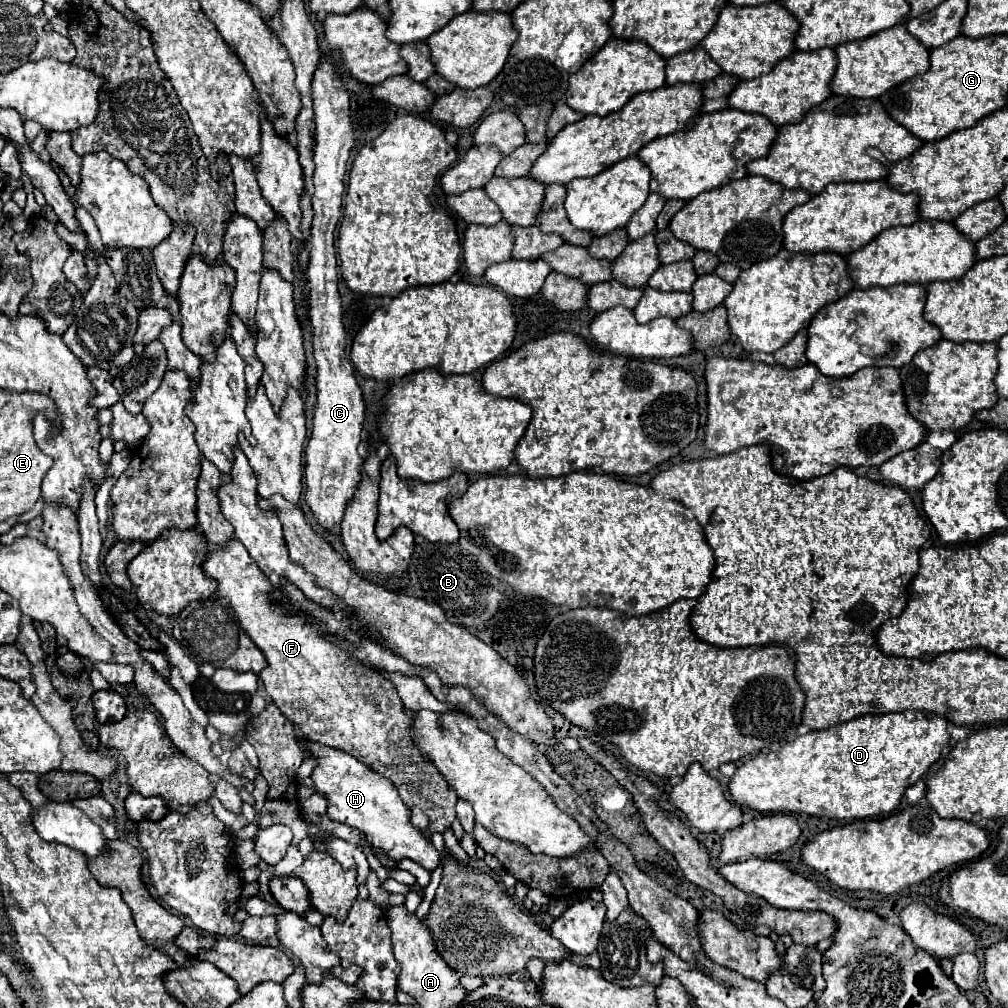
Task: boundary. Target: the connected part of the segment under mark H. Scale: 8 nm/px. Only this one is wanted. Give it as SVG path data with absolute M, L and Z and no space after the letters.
M316 742L308 744L316 756L316 768L312 772L312 780L316 792L328 798L328 818L334 822L348 824L362 834L376 846L382 848L390 858L404 860L410 858L418 862L428 872L440 866L440 854L432 846L432 842L420 834L418 828L410 824L410 808L398 796L398 790L390 780L374 772L370 766L358 762L354 756L334 750L330 746L322 746Z

